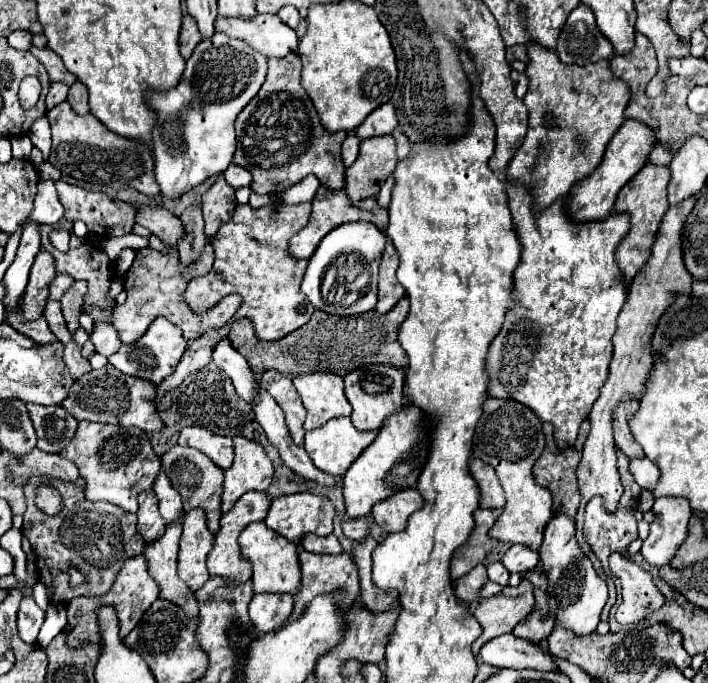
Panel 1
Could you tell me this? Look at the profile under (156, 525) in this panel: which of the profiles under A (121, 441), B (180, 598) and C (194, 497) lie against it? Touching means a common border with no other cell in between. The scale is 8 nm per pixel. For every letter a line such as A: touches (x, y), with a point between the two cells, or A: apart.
A: touches (138, 496)
B: touches (159, 537)
C: apart

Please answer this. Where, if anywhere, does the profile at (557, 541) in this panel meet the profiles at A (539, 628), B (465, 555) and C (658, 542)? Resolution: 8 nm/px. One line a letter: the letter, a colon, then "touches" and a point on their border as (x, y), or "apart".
A: touches (548, 610)
B: apart
C: apart

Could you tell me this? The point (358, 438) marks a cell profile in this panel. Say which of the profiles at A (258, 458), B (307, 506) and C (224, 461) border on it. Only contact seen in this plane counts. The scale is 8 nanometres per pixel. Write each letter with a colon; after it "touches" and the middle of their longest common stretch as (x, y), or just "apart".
A: apart
B: apart
C: apart

